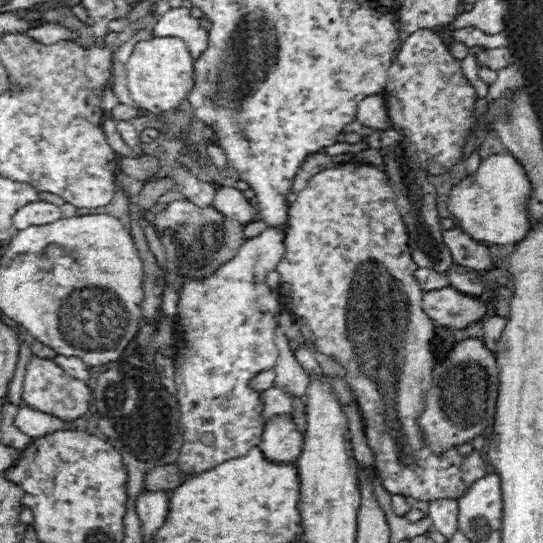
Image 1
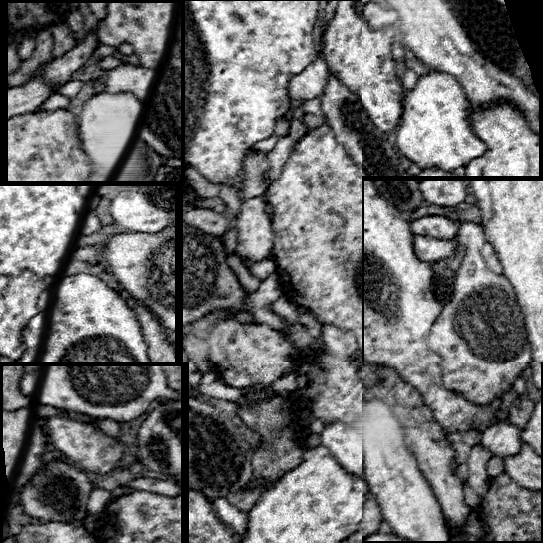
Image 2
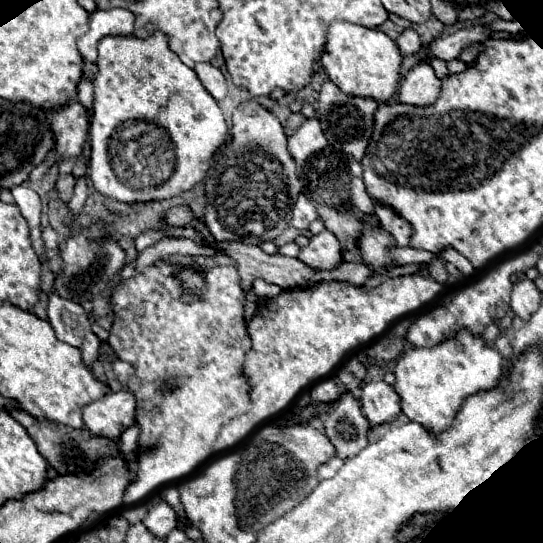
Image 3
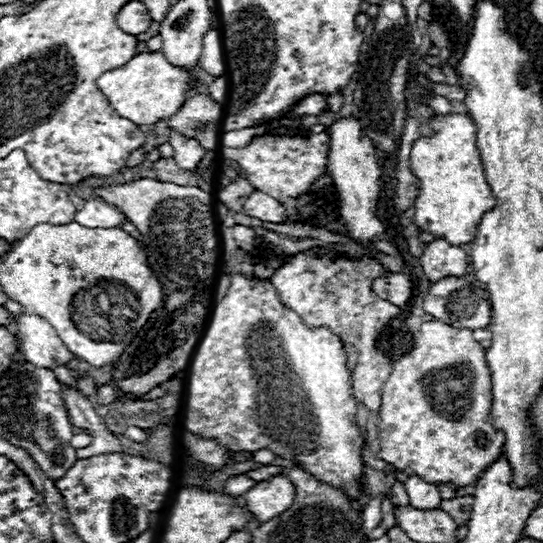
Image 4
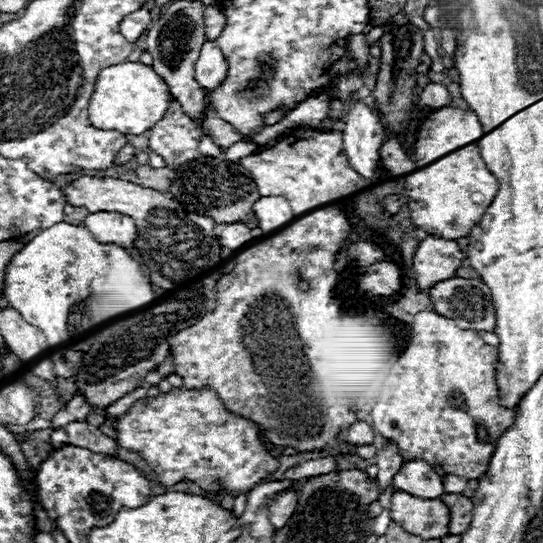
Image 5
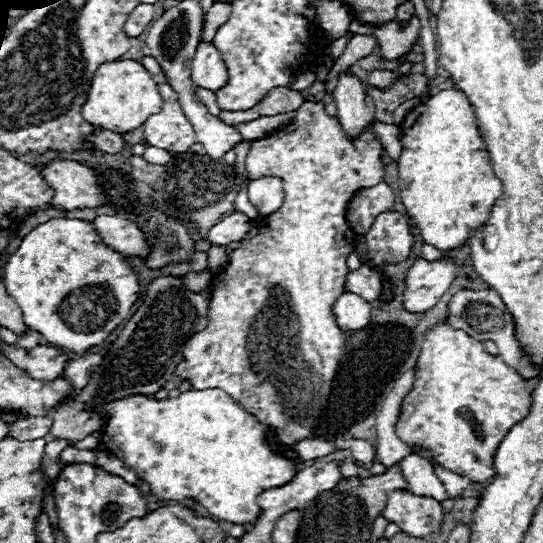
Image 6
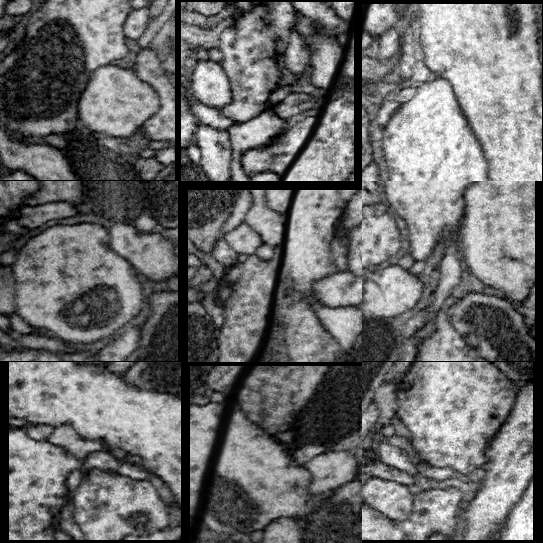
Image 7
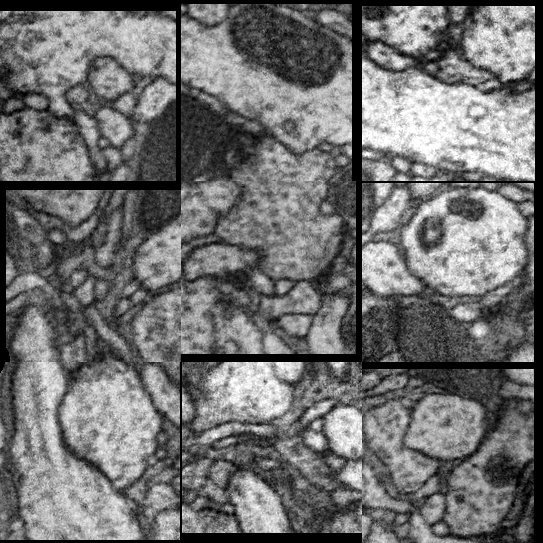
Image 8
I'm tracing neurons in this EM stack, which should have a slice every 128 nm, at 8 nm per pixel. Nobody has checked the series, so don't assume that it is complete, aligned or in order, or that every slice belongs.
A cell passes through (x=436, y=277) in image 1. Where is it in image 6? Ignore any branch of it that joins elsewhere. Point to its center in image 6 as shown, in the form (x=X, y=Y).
(x=483, y=314)

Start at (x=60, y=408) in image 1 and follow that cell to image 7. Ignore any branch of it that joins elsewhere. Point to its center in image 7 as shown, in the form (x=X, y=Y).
(x=1, y=289)

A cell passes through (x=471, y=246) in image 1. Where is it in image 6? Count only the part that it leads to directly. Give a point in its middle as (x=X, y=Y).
(x=425, y=284)

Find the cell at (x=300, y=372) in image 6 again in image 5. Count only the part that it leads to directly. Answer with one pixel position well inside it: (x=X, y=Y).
(x=262, y=319)

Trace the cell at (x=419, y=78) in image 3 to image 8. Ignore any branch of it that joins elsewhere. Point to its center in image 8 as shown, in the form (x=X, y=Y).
(x=349, y=430)

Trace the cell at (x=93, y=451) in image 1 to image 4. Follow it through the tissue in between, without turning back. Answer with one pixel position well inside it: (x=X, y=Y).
(x=108, y=495)

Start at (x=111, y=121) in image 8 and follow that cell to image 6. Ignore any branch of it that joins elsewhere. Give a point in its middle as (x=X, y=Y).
(x=420, y=472)

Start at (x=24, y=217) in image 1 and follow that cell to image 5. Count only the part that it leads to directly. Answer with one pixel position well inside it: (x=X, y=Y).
(x=109, y=229)

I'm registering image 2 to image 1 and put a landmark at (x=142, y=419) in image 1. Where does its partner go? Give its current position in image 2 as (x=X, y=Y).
(x=200, y=451)

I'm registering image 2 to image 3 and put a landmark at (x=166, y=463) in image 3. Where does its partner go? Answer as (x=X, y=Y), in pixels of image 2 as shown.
(x=405, y=424)

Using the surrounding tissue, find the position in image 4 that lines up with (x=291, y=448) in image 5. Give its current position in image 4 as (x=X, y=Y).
(x=282, y=453)

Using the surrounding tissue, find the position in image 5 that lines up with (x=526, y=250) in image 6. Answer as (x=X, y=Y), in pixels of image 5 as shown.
(x=522, y=244)

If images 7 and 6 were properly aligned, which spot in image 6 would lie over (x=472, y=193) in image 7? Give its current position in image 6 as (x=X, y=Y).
(x=491, y=199)

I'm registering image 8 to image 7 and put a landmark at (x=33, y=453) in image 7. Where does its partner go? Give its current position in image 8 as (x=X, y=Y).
(x=493, y=64)

